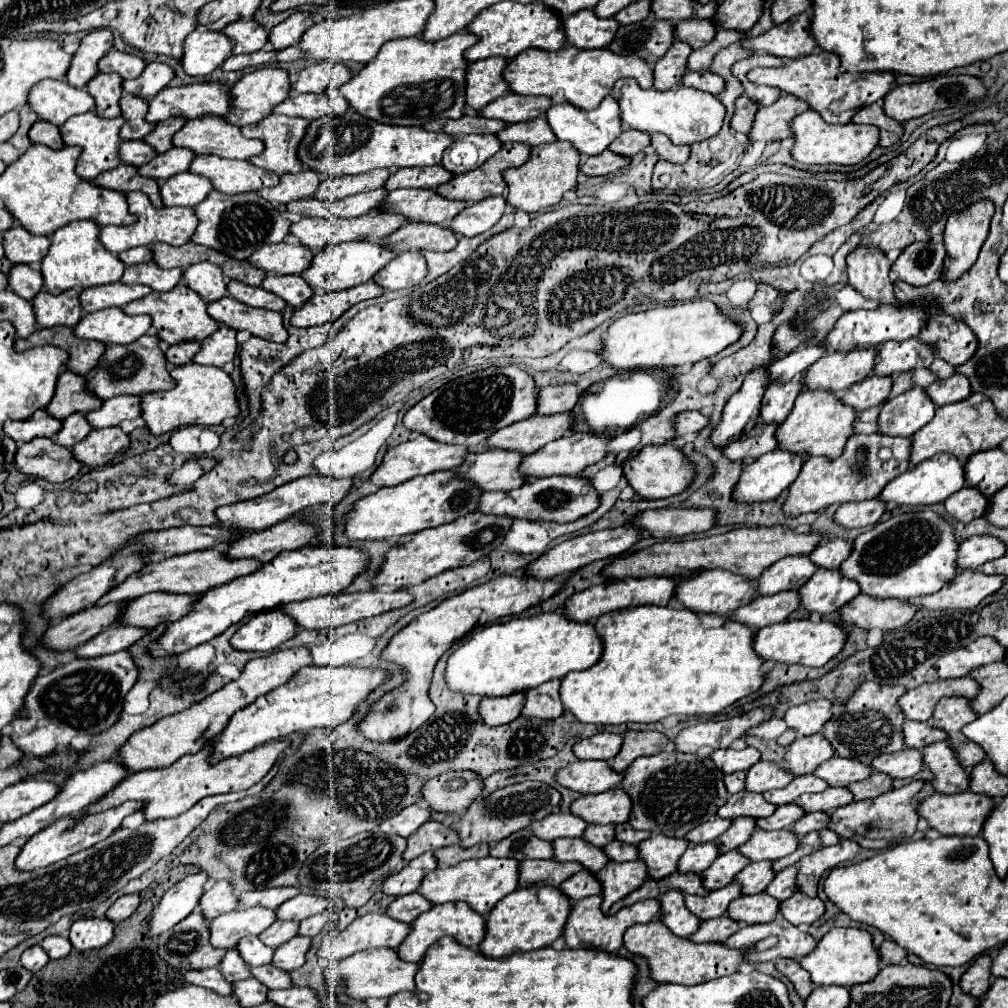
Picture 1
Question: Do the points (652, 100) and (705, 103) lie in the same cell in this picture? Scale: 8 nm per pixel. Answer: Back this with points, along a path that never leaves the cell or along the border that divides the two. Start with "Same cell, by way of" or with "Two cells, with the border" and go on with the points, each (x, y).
Same cell, by way of (678, 100)

